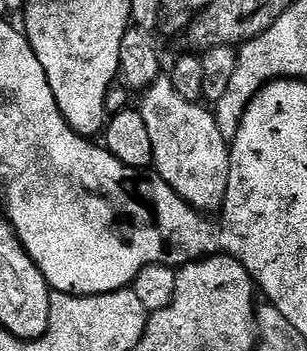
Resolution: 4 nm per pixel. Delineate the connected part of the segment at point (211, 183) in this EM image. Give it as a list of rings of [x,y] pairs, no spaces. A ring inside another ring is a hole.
[[[161,75],[150,88],[143,90],[141,97],[144,98],[138,102],[138,108],[142,120],[146,122],[146,127],[150,127],[150,143],[154,143],[152,164],[155,172],[168,184],[169,190],[179,200],[200,210],[201,213],[212,215],[223,209],[226,187],[230,179],[230,159],[228,158],[230,145],[222,135],[222,131],[218,131],[215,112],[203,104],[182,99],[182,95],[174,91],[174,83],[168,75]]]

